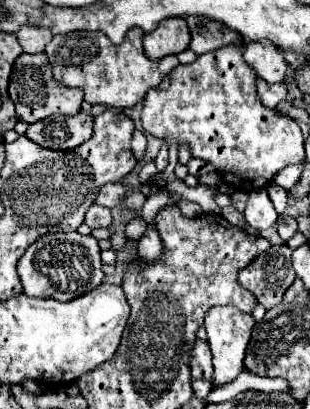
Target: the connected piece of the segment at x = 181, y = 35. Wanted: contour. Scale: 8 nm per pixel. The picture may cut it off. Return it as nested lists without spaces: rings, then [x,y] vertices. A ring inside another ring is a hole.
[[[171,17],[167,21],[159,23],[159,29],[155,33],[145,35],[143,45],[145,45],[145,55],[151,61],[159,61],[167,55],[177,55],[185,51],[191,43],[191,33],[185,23],[185,19]]]

